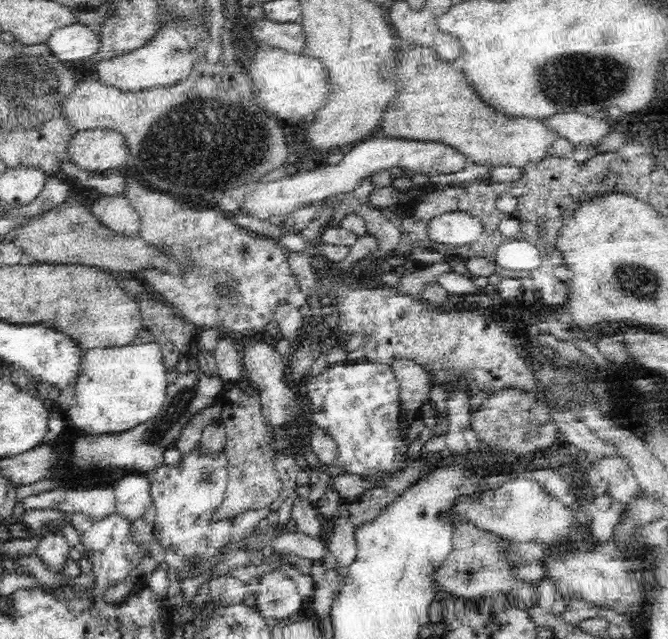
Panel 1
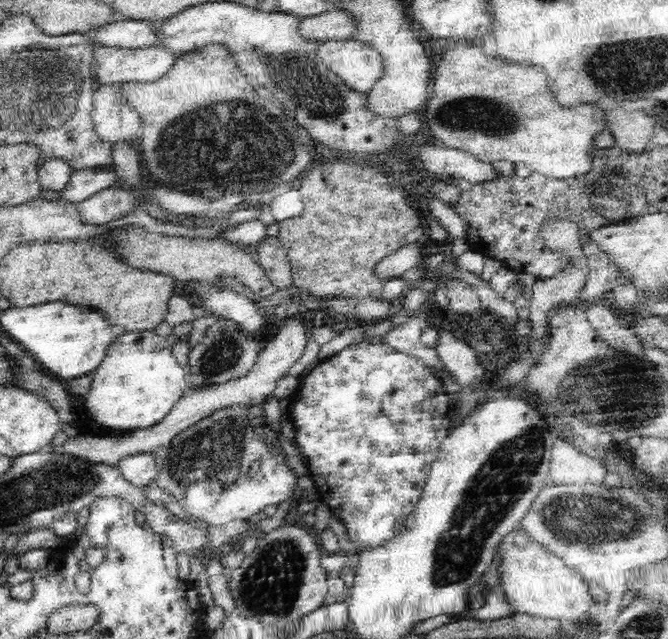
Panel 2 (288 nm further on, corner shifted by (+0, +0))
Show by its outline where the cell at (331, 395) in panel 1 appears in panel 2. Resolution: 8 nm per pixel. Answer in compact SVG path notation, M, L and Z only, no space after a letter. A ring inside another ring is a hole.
M356 342L348 348L344 348L342 352L322 360L316 364L316 368L302 378L302 382L298 384L300 388L290 396L290 410L288 410L288 418L292 420L294 426L294 446L300 452L300 458L304 460L304 464L308 466L308 476L314 482L314 486L320 492L320 502L324 502L334 518L340 518L344 522L344 526L348 528L348 538L354 544L352 554L356 554L356 544L380 544L380 540L392 540L396 538L404 524L406 518L416 510L418 498L422 496L422 490L428 482L428 474L432 470L432 464L438 458L440 446L442 442L448 438L450 430L454 428L454 420L452 420L452 406L450 406L450 394L446 392L446 388L442 386L440 378L436 376L436 372L426 366L420 358L414 358L410 354L398 352L386 344L370 344L370 342Z

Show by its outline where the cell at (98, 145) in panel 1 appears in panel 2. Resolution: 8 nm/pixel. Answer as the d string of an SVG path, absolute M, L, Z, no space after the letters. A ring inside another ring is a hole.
M98 84L94 92L92 120L96 136L110 146L116 142L136 142L142 136L142 118L128 106L122 86L124 84Z

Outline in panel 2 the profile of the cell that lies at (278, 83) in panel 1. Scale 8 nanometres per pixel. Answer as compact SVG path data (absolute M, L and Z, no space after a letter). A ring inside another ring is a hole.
M354 38L318 44L318 60L354 92L368 92L384 76L384 60L372 46Z

